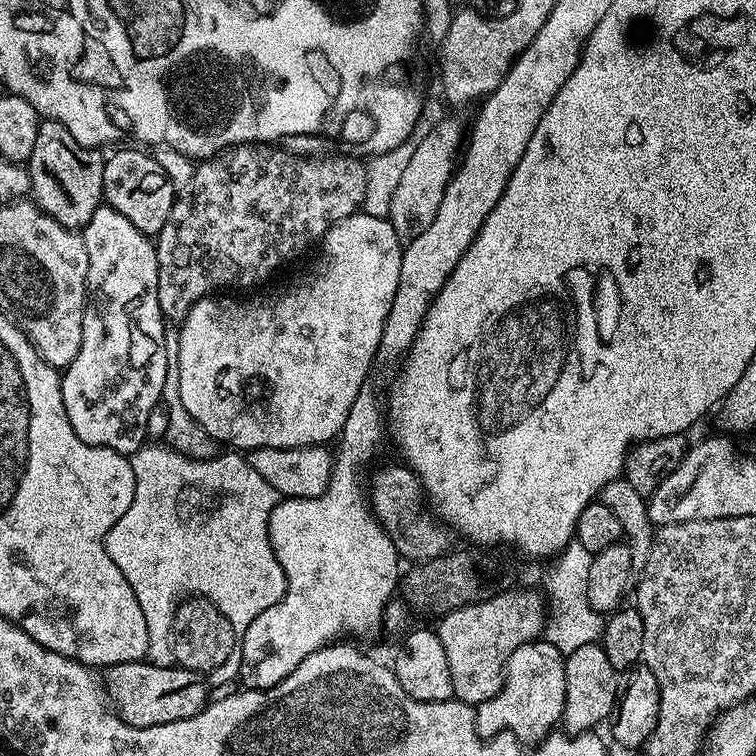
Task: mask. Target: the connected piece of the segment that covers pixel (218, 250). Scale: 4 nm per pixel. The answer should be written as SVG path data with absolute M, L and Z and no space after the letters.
M235 144L234 147L228 149L227 152L219 152L217 156L212 156L208 160L203 160L196 164L196 173L194 178L190 178L190 186L179 189L176 201L172 204L172 209L170 210L170 218L166 218L166 226L162 226L159 236L155 237L154 243L156 245L156 257L158 258L158 306L162 310L165 321L168 322L179 322L186 318L186 314L194 306L194 302L198 302L204 296L211 296L213 294L219 293L221 290L232 290L228 288L252 288L255 284L260 284L263 280L268 280L276 271L279 270L283 264L288 264L291 260L296 260L300 255L303 254L307 248L315 249L319 245L320 241L324 239L324 235L330 231L330 229L342 218L347 216L352 216L354 213L361 211L363 209L363 198L366 196L366 174L367 170L365 165L361 163L355 155L343 154L344 156L336 156L336 154L322 155L319 158L309 158L305 156L293 155L292 152L285 150L280 146L273 146L272 144Z

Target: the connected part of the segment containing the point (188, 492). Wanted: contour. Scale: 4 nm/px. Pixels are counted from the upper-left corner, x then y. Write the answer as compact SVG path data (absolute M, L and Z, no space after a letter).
M148 442L130 457L134 472L134 502L130 502L130 510L126 510L126 514L122 514L122 518L118 518L118 522L114 522L114 526L110 526L110 530L104 539L104 545L108 551L108 556L114 562L114 566L118 566L118 570L122 570L122 578L126 578L126 582L130 582L130 590L134 590L134 598L138 598L138 606L142 606L142 615L146 618L146 630L148 631L147 659L151 663L169 663L172 619L176 613L178 598L203 598L208 600L227 620L235 621L236 616L251 618L256 613L274 606L274 602L278 602L286 590L284 571L270 546L270 534L268 533L270 514L277 506L278 493L274 490L274 486L270 486L270 482L266 482L262 478L262 474L258 474L254 470L252 464L245 457L244 460L240 457L243 455L239 451L228 450L225 453L225 456L217 454L212 459L196 460L194 457L184 456L182 453L176 452L175 449L165 446L163 443Z

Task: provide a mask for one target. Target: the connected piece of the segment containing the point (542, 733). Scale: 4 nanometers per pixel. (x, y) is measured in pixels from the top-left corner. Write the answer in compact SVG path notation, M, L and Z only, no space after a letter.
M543 638L518 646L504 668L504 685L486 702L475 705L476 729L485 738L500 732L514 734L521 742L535 746L561 723L564 714L565 657Z

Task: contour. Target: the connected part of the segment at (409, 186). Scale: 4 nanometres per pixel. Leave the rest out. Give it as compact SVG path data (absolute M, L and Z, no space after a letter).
M441 118L427 129L428 134L415 141L415 148L399 179L398 188L394 190L389 204L387 219L391 220L394 230L400 235L401 241L407 242L413 236L422 234L430 222L434 222L434 214L438 214L438 206L442 202L442 194L446 194L448 180L458 163L458 153L466 136L466 128L450 118Z

